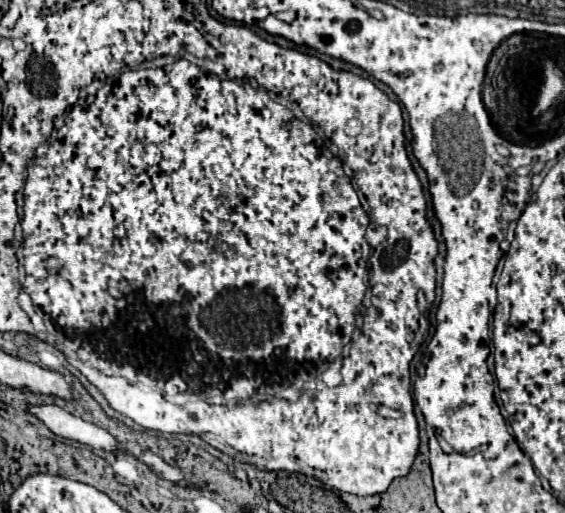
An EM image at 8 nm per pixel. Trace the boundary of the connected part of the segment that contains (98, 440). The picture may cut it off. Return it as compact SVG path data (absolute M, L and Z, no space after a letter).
M34 406L30 408L30 412L40 418L56 436L62 436L66 440L74 440L80 444L88 444L92 448L102 448L108 452L118 452L124 450L122 444L116 442L114 436L110 436L104 428L84 422L82 418L72 416L70 412L66 412L60 406Z

